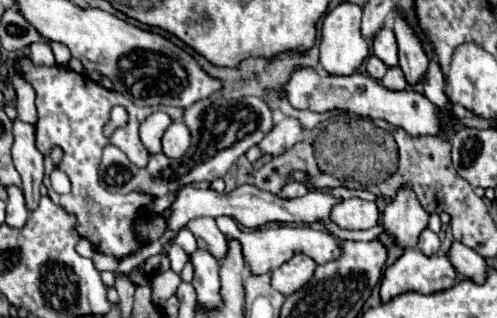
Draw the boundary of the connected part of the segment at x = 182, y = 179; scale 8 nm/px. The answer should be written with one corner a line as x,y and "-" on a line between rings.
240,97
240,99
202,99
200,103
194,103
192,107
198,107
198,117
190,121
192,127
192,145
180,159
170,159
164,153
150,155
146,167
136,167
128,161
128,157
118,149
108,145
104,149
102,165
100,165
100,181
104,187
112,193
146,193
152,197
164,197
170,191
176,191
182,185
198,183
198,181
214,181
218,177
224,177
224,173
230,169
230,165
244,155
252,145
258,145
266,133
274,127
272,121
272,109
262,97

